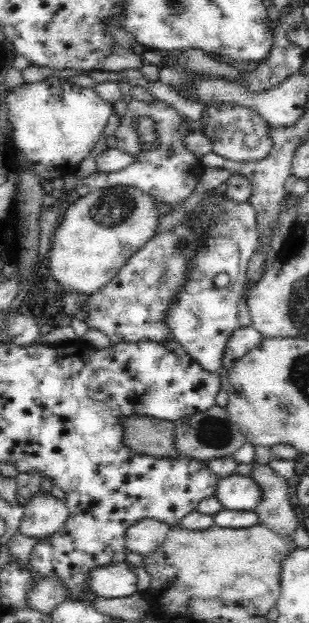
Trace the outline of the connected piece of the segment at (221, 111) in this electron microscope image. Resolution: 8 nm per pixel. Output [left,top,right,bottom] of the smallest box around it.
[191,100,274,162]

